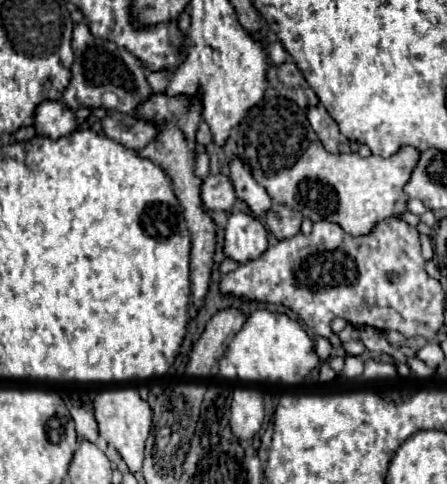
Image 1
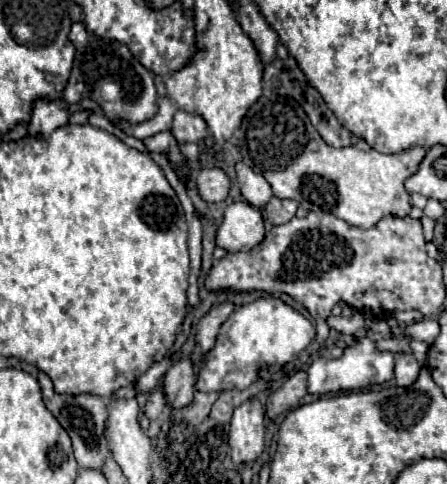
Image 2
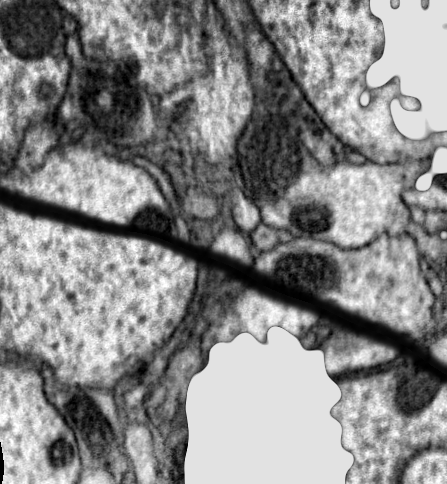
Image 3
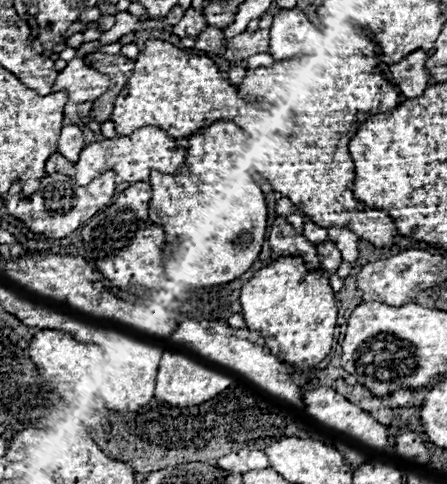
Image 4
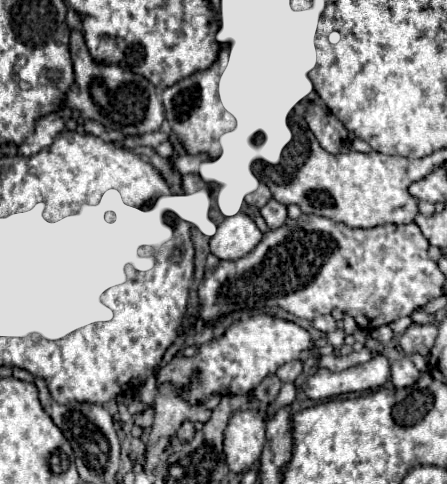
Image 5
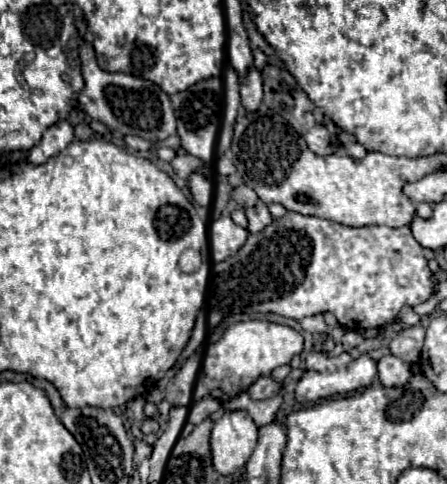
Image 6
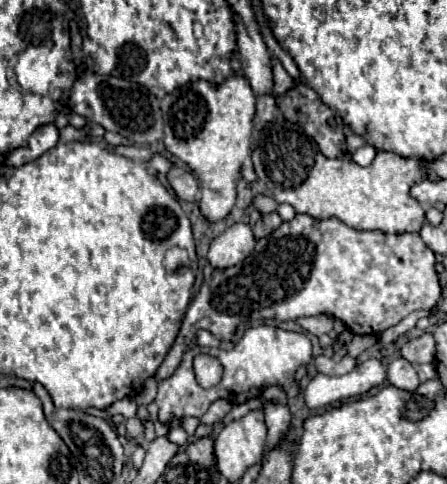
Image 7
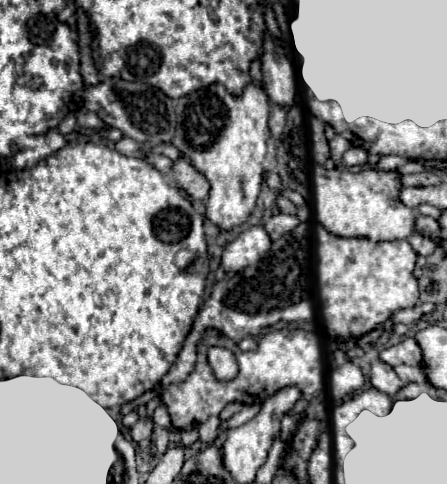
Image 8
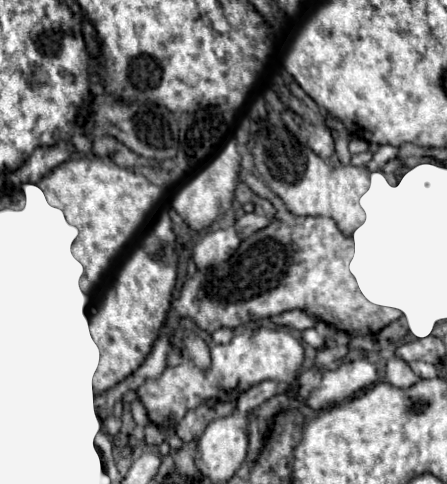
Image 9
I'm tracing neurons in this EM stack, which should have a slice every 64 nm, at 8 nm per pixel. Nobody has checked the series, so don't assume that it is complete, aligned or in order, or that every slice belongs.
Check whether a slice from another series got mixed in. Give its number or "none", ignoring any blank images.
4

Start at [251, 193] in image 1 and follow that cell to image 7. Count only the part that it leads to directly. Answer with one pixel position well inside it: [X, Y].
[266, 205]

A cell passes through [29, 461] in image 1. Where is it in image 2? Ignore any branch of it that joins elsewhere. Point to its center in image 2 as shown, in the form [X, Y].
[5, 453]

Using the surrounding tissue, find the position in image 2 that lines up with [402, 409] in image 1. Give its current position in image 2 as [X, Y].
[403, 435]

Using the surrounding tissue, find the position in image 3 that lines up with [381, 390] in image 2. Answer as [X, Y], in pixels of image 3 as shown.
[390, 368]

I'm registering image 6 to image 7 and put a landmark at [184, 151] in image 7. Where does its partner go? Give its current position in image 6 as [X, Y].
[197, 153]

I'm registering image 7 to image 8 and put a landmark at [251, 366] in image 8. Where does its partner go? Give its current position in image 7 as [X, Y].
[237, 368]

